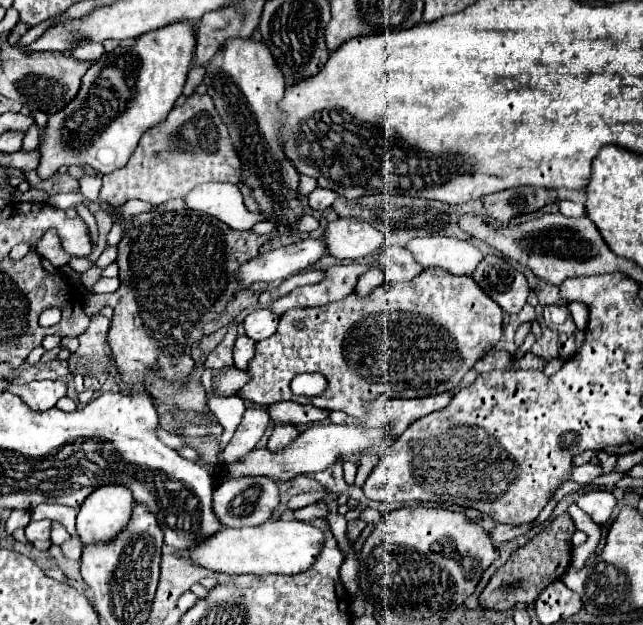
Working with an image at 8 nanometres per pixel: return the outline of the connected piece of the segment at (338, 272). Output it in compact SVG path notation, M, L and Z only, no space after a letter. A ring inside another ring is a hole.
M353 262L353 264L331 266L331 268L325 270L325 278L323 278L321 282L317 282L317 284L307 284L307 286L301 286L301 288L295 288L295 290L289 292L287 296L275 300L275 302L269 306L269 310L275 312L277 316L283 316L283 314L285 314L287 310L291 310L291 308L323 306L323 304L331 304L331 302L337 302L337 300L341 300L341 298L347 298L349 294L353 294L355 284L357 284L357 278L359 278L363 272L367 272L373 264L375 264L375 262L371 262L371 264L357 264L357 262Z

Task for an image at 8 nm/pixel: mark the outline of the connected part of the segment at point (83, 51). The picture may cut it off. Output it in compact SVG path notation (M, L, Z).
M83 42L79 46L75 46L73 50L69 50L67 54L71 54L73 58L83 58L83 60L99 60L103 54L103 44L97 42Z

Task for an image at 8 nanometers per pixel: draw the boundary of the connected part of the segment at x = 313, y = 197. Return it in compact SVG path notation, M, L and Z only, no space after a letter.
M315 188L311 194L309 194L309 206L313 210L327 210L331 208L331 204L335 202L337 194L333 190L323 190L323 188Z

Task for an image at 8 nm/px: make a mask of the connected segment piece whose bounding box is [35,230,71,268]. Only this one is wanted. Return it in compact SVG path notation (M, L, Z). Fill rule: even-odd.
M47 230L41 236L41 240L35 246L35 252L39 252L41 258L47 258L57 268L67 266L69 260L71 260L71 256L61 248L61 242L59 242L59 236L57 236L55 230Z

